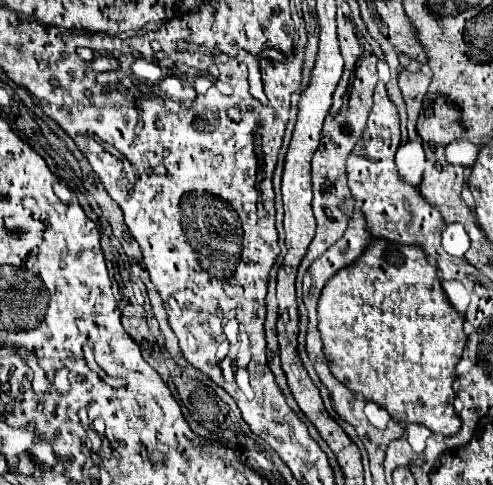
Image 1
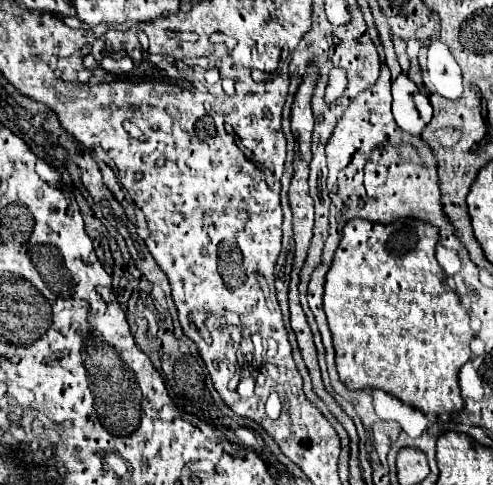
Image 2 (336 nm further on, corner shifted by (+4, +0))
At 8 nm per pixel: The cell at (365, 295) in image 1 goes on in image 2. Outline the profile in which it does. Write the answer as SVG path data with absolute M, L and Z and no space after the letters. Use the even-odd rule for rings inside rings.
M365 219L347 221L327 273L323 305L333 333L337 371L349 389L383 389L423 413L441 415L463 409L457 375L461 365L471 359L469 343L475 331L469 327L467 309L447 285L447 275L435 259L437 241L439 229L421 219L399 219L391 225Z

